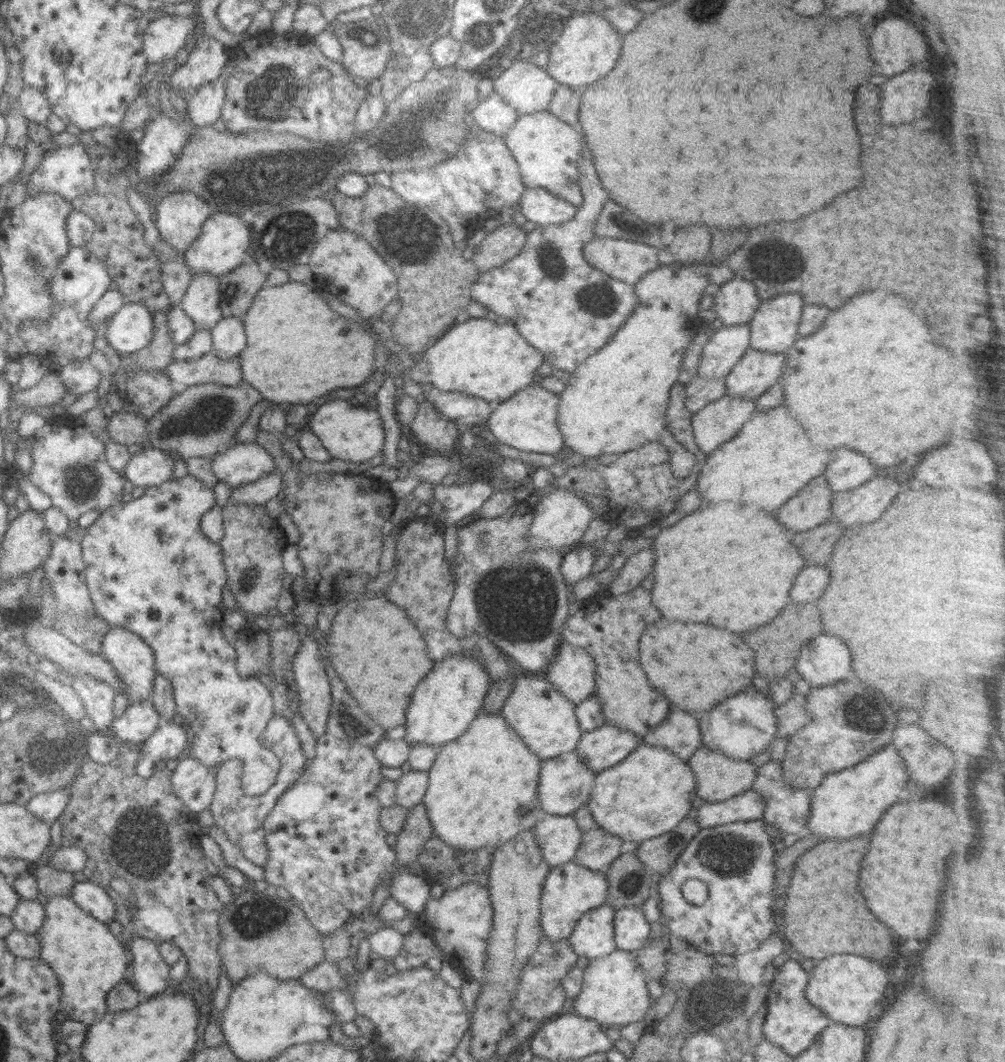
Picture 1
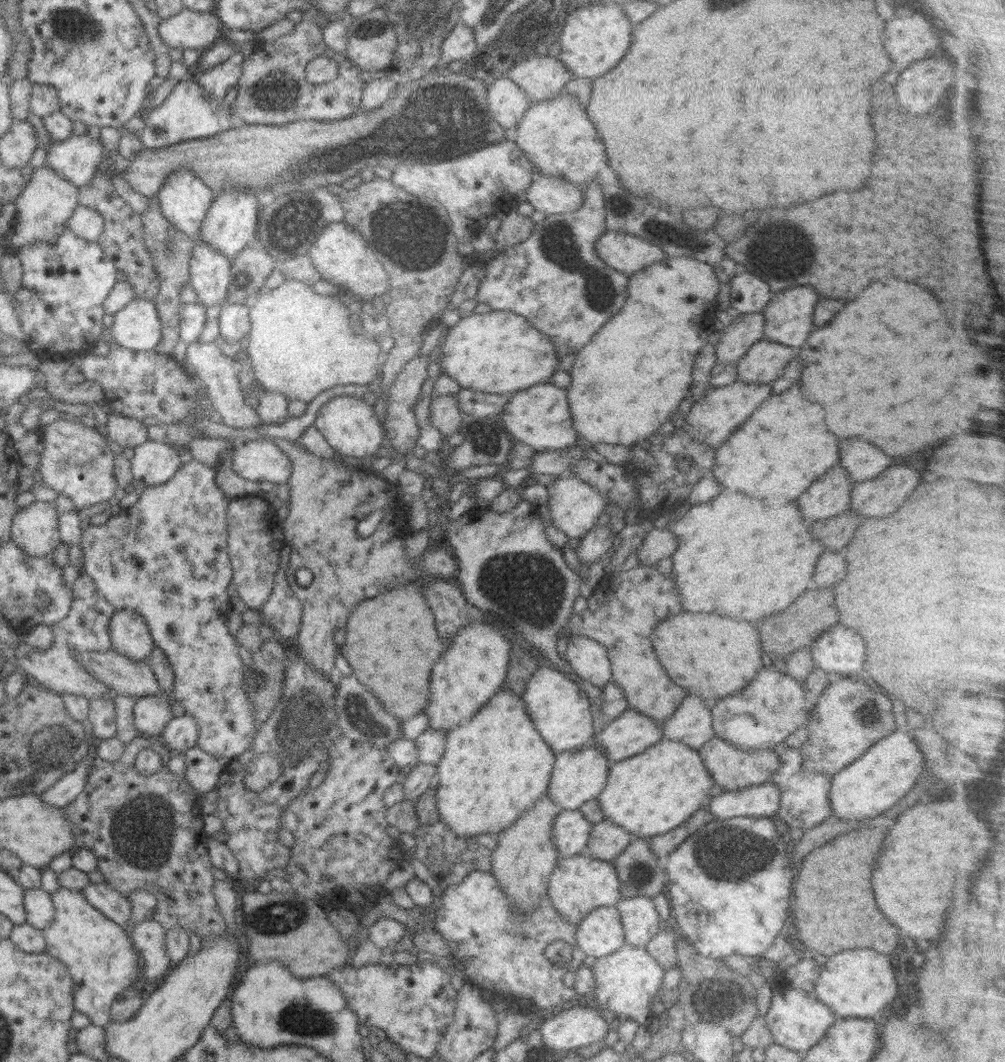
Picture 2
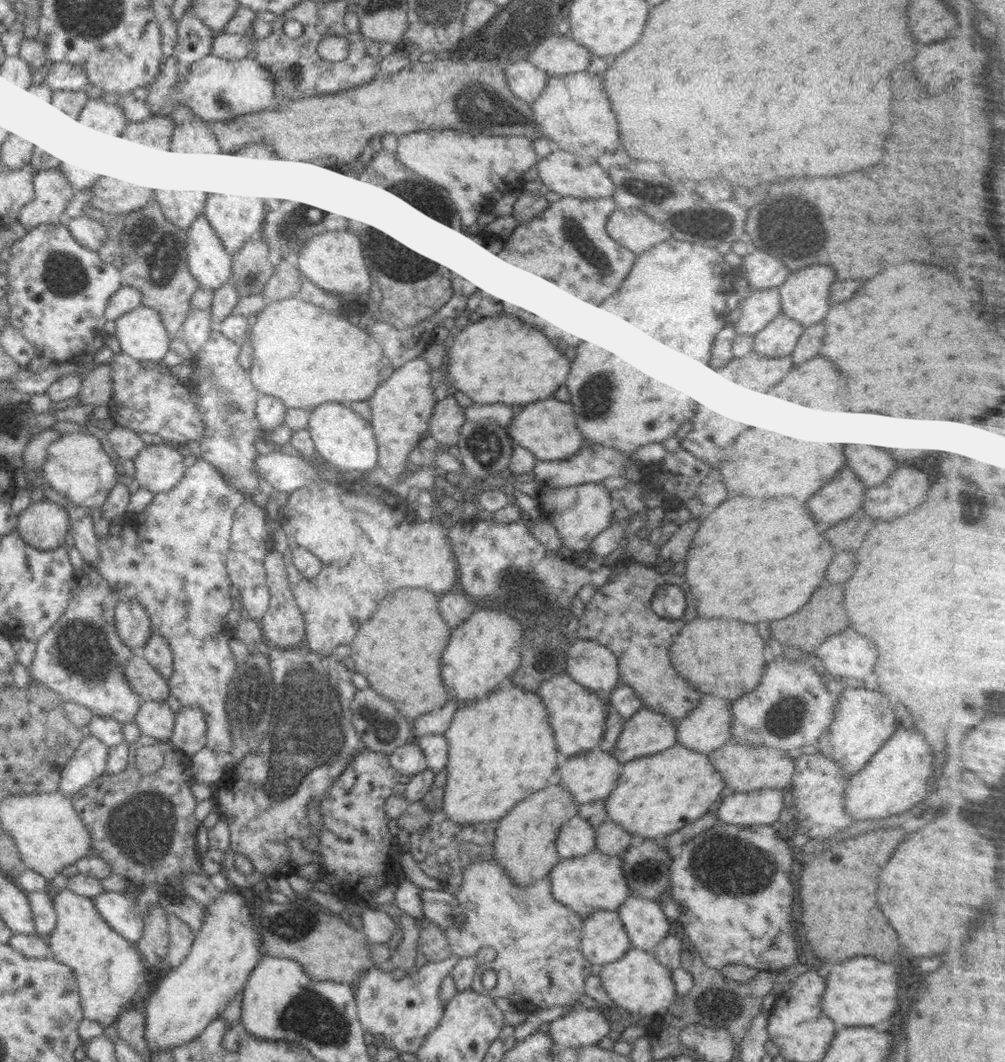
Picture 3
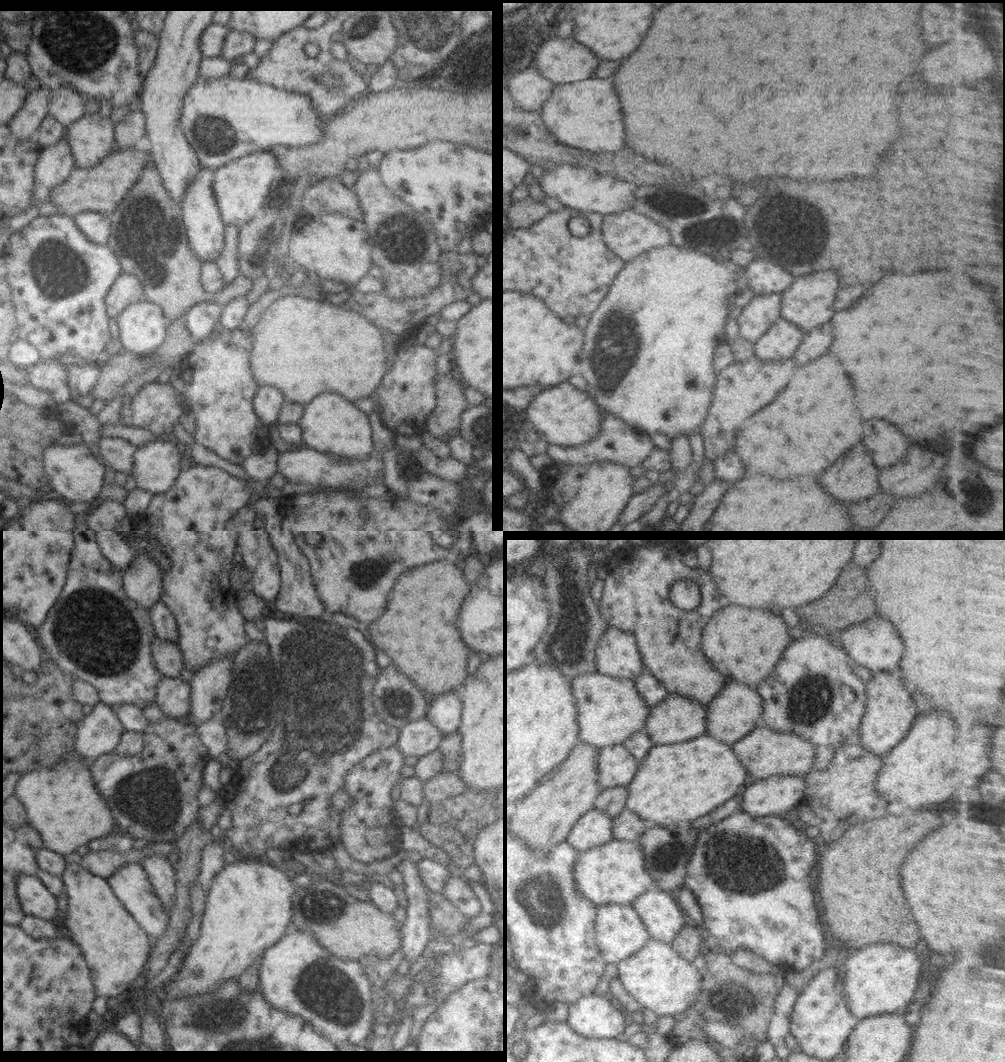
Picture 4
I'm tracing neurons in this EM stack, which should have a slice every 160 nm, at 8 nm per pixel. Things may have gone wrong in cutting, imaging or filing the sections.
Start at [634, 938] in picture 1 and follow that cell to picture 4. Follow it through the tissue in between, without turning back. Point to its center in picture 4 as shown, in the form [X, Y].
[659, 909]

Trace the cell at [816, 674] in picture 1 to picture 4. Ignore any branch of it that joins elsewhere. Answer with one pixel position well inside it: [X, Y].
[875, 644]

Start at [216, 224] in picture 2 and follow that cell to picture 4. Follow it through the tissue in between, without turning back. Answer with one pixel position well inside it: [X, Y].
[241, 188]

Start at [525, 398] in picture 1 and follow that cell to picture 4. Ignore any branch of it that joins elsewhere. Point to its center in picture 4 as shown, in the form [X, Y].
[565, 417]

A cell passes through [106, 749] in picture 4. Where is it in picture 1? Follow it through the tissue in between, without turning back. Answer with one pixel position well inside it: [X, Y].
[47, 807]

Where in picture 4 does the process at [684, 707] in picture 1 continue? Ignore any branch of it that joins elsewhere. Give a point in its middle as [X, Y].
[744, 644]

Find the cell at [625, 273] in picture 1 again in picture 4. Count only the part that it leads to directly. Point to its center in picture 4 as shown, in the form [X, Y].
[627, 235]

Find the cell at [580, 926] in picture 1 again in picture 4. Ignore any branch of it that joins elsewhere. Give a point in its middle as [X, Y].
[620, 932]

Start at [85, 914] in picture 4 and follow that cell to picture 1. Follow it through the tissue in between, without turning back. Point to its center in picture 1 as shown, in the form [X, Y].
[89, 960]

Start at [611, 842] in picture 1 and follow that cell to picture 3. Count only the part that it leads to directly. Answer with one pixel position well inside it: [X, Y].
[612, 839]

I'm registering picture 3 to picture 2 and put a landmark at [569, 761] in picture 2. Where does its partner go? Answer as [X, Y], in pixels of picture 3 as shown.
[565, 771]

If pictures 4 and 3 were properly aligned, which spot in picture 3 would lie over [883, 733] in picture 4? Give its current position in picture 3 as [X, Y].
[874, 737]

